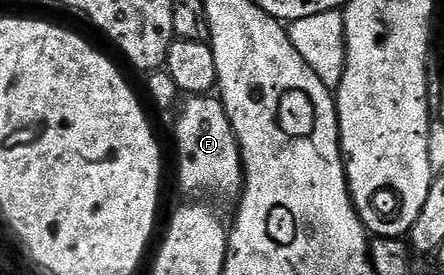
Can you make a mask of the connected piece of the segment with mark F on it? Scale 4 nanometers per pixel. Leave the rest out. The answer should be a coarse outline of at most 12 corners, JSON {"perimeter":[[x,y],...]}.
{"perimeter":[[216,95],[177,116],[177,180],[189,198],[236,201],[241,147]]}

